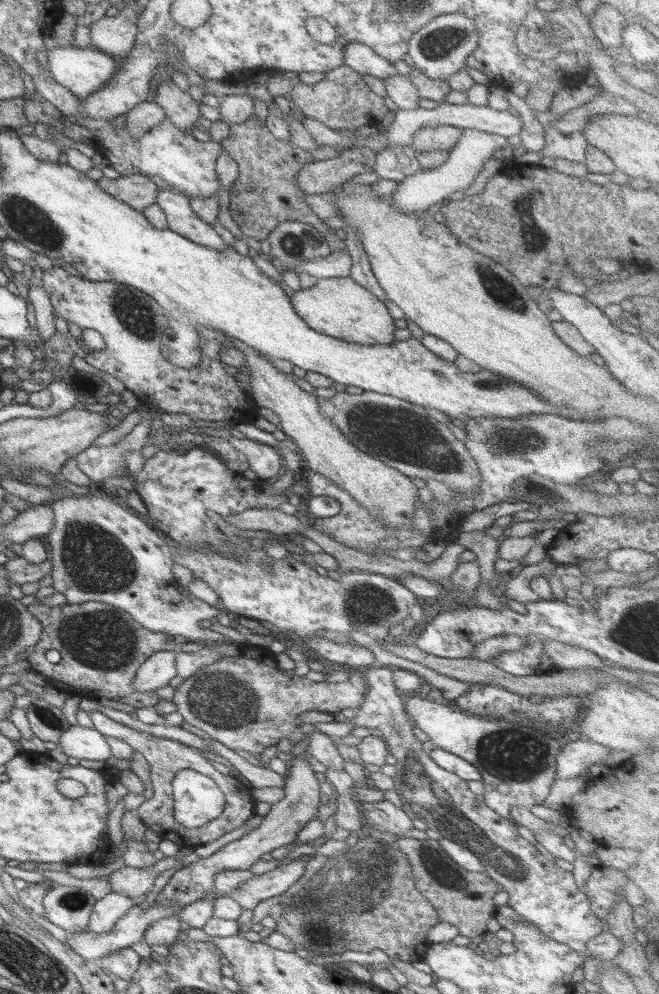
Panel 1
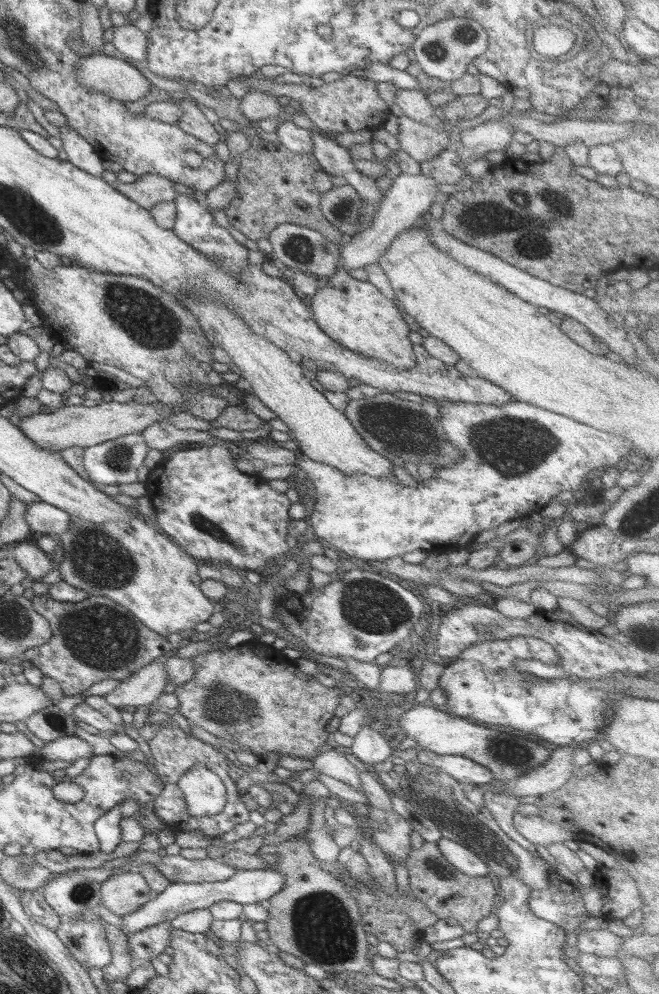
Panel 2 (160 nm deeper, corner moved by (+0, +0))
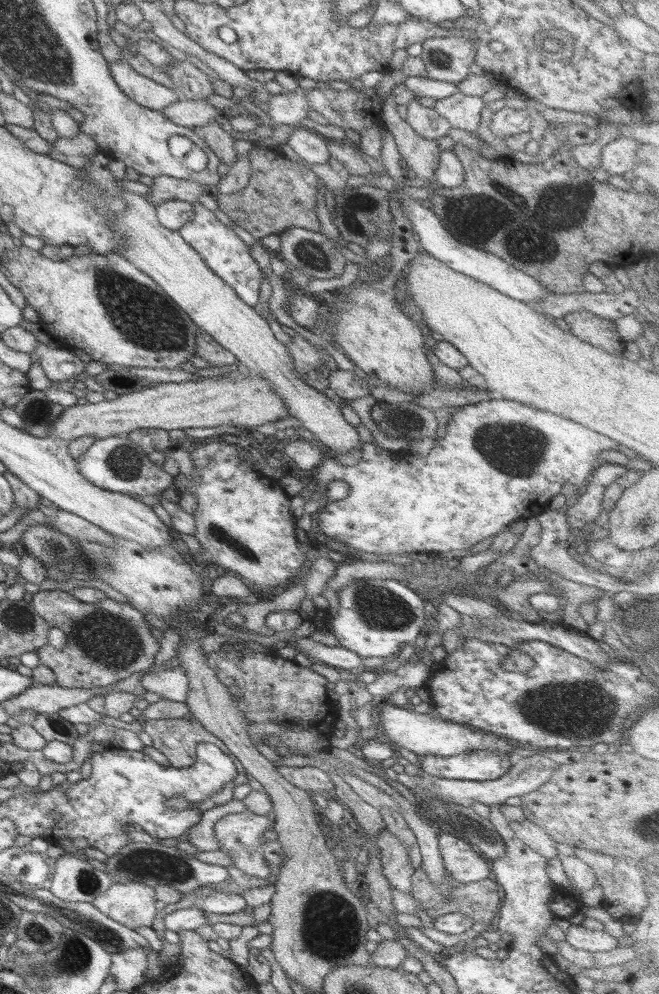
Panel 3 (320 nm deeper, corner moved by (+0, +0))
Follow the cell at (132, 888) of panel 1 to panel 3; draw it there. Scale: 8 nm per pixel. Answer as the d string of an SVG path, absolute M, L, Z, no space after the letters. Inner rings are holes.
M112 883L90 904L107 918L130 930L150 928L155 920L155 894L153 888L137 883Z

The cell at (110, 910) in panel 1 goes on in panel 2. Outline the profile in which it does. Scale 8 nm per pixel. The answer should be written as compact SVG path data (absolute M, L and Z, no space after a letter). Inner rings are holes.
M100 918L93 921L65 920L56 929L56 936L67 953L83 968L103 968L110 962L110 951Z

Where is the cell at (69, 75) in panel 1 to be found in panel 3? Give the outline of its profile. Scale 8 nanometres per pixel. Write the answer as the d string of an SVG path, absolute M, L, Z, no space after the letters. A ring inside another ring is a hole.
M126 60L115 61L107 66L119 90L143 108L161 113L166 106L171 106L180 100L180 96L174 89L135 73Z

